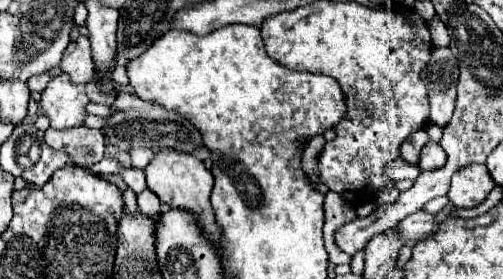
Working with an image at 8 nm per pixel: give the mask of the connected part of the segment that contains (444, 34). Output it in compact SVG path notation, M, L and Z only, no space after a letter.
M434 17L434 19L428 21L428 29L430 29L430 33L432 33L432 43L434 43L434 47L440 47L440 45L448 45L448 43L450 43L450 35L448 35L448 31L446 31L446 25L444 25L438 17Z

